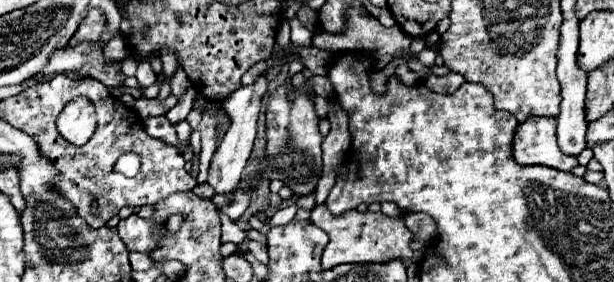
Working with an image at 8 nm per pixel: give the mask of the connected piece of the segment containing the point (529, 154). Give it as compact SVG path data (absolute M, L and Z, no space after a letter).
M532 117L516 127L512 153L520 165L546 165L560 171L578 167L574 155L564 155L556 143L556 119Z

